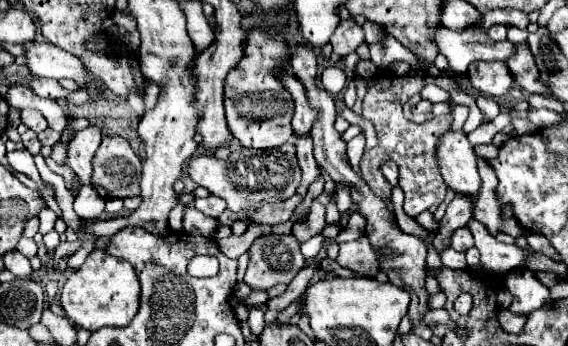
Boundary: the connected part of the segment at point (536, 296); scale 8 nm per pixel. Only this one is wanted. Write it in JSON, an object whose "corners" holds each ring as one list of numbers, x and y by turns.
{"corners":[[528,268,512,270,506,276,506,288,514,296,510,310,516,314,530,314,532,310,544,306,544,302,550,302,548,288]]}

